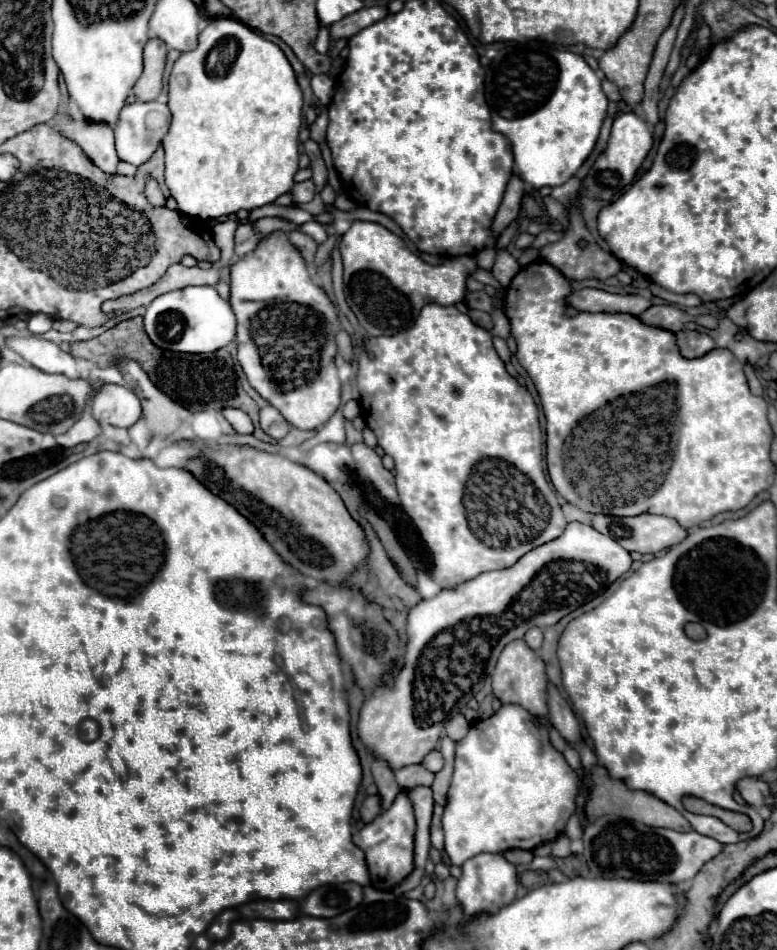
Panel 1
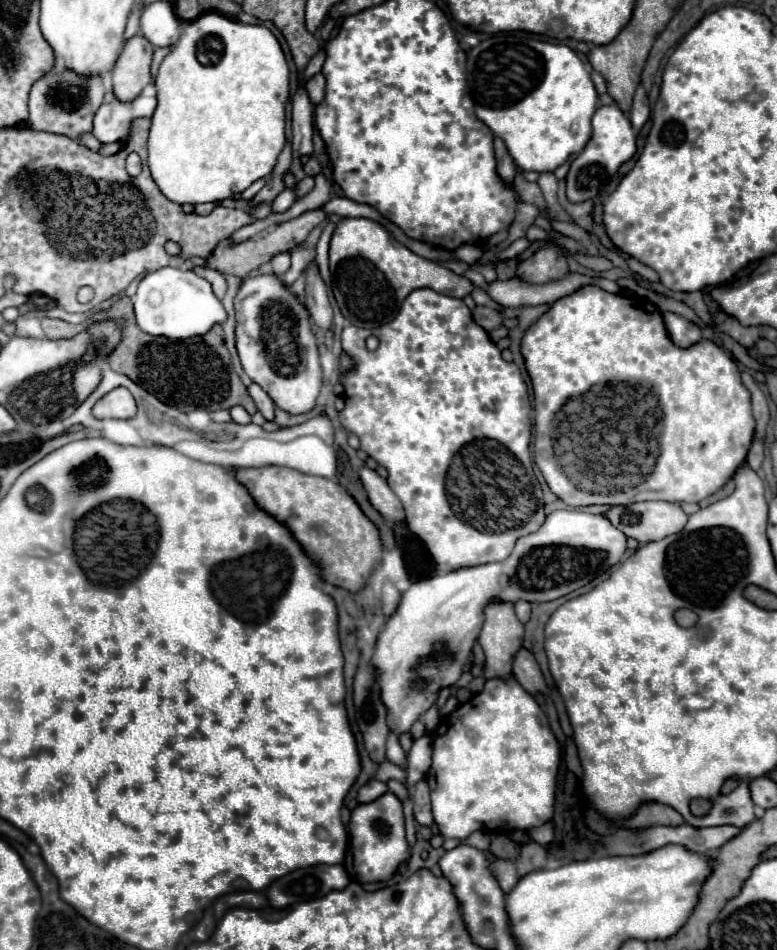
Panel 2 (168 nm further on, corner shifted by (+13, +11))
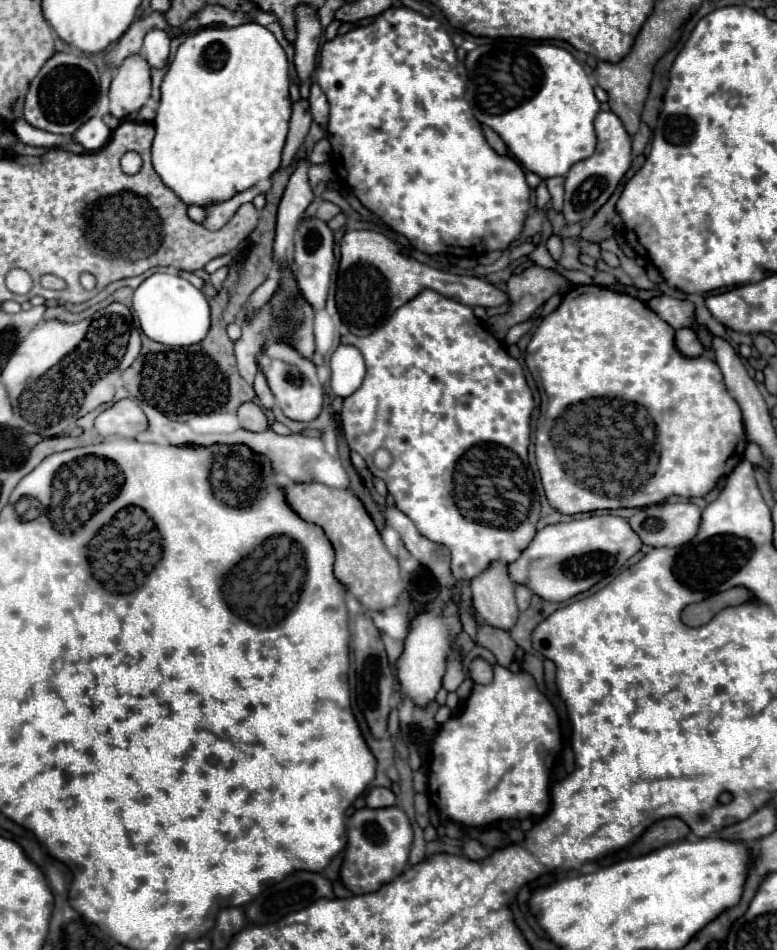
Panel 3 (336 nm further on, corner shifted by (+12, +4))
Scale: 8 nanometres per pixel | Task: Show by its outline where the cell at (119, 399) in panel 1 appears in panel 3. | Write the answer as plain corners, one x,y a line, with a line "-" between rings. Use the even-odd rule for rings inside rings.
133,399
117,401
95,419
95,431
101,437
109,435
135,437
137,433
147,431
147,427
149,427
147,417

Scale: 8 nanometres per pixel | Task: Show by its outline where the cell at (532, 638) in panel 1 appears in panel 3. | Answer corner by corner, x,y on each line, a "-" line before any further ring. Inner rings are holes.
517,585
515,587
515,595
517,595
517,605
521,611
525,611
529,607
529,599
531,599
531,591
525,589
525,585

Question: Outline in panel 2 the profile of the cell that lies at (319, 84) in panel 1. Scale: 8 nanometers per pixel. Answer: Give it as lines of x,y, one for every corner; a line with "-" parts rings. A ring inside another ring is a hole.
314,74
312,78
306,80
306,92
314,104
318,104
324,98
324,86
326,86
326,80
322,74

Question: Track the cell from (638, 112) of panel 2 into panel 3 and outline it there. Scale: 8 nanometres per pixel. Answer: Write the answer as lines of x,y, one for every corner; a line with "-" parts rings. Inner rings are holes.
641,123
639,133
633,137
633,155
641,155
647,149
649,139
651,139
651,131
649,131
649,127
645,123

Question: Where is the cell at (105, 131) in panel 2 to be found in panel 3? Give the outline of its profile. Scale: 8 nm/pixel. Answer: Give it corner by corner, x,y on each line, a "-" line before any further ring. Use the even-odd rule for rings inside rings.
91,117
89,121
85,121
85,125
81,125
81,129
77,129
77,133
71,135
71,139
87,151
99,151
109,141
109,135
111,129
103,123
103,119

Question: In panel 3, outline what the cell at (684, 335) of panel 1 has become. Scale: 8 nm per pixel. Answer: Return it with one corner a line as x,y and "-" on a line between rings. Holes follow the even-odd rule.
679,329
677,335
675,335
675,345
677,349
685,355
685,357
699,357
703,353
703,345
701,341
697,339
695,331
693,329

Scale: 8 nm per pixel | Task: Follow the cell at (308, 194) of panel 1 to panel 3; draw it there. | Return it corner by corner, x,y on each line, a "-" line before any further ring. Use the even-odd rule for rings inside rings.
247,189
245,193
233,195
229,201
221,201
221,205
203,205
203,211
205,211
203,227
207,227
209,231
221,229
221,227
235,215
235,211
237,211
243,203
253,201
253,197
255,197
257,193
259,193
257,189

